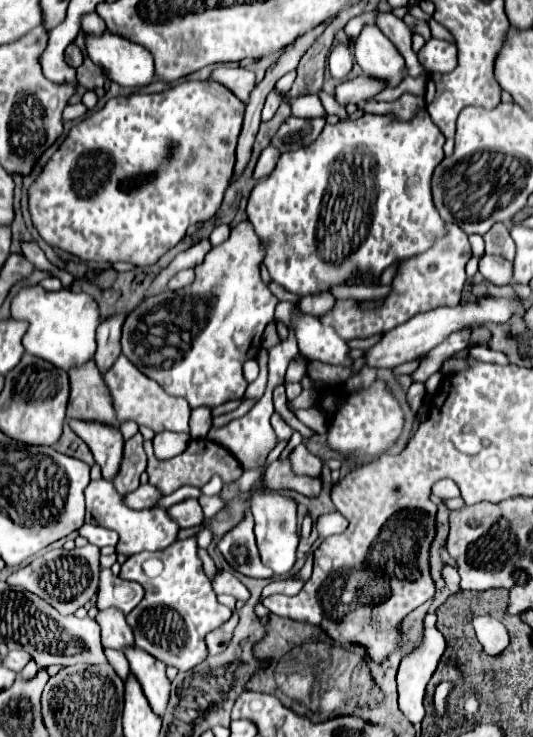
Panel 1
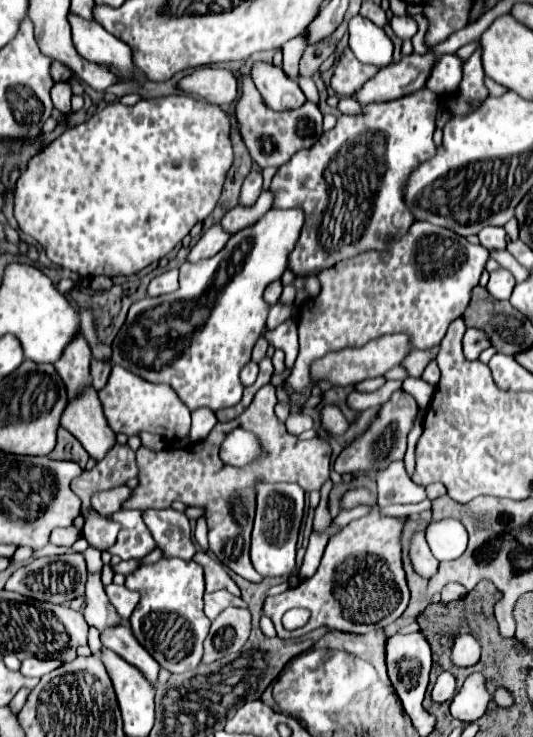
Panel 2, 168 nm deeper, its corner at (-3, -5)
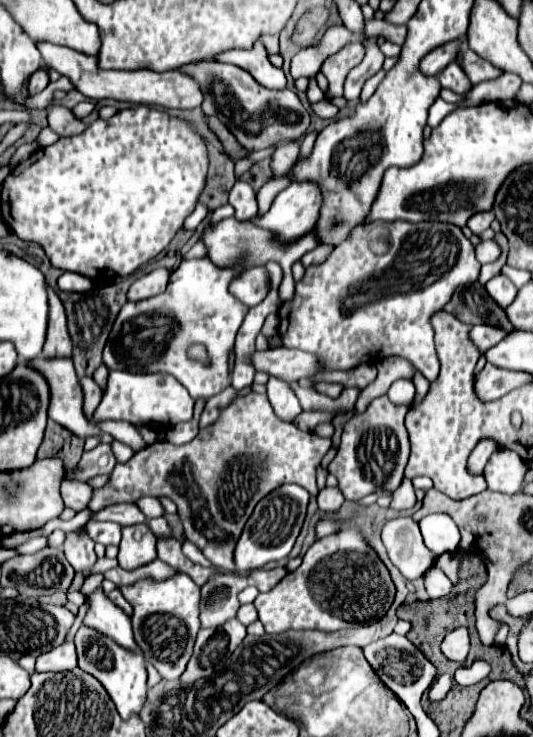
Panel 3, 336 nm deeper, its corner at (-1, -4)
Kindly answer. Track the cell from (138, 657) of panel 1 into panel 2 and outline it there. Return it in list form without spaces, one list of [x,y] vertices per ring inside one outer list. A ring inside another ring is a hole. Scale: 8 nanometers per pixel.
[[[119,623],[113,627],[107,627],[105,631],[101,631],[101,643],[115,651],[119,657],[123,657],[127,663],[135,665],[143,675],[147,675],[147,679],[157,685],[157,673],[159,673],[159,663],[137,643],[137,639],[133,637],[131,625],[129,623]]]

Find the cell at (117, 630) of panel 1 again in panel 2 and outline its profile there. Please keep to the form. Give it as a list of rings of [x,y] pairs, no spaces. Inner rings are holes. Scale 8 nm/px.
[[[87,573],[87,583],[85,583],[85,609],[83,609],[85,621],[99,631],[105,627],[121,623],[117,619],[117,611],[113,611],[113,605],[109,603],[103,583],[101,583],[101,573]]]

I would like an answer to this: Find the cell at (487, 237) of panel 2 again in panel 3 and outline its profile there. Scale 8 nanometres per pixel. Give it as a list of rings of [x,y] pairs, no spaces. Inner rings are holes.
[[[479,212],[479,214],[475,214],[469,222],[467,222],[467,226],[471,228],[471,232],[473,234],[481,234],[481,232],[485,232],[487,228],[491,228],[491,222],[495,220],[495,214],[491,214],[491,212]]]

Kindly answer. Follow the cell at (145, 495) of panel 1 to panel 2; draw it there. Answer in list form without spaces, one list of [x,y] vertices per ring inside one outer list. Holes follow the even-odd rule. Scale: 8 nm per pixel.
[[[121,485],[121,487],[113,487],[107,491],[97,491],[91,495],[91,507],[99,513],[99,515],[109,515],[115,513],[117,509],[121,509],[121,503],[131,495],[131,489]]]

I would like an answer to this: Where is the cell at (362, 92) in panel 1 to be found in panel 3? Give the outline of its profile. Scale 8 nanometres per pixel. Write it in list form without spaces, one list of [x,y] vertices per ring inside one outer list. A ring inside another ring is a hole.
[[[453,40],[453,42],[447,42],[447,44],[443,44],[443,46],[437,46],[435,50],[431,50],[431,52],[419,62],[419,72],[421,72],[421,74],[427,74],[427,76],[437,76],[447,64],[451,64],[451,62],[457,58],[459,46],[461,46],[459,40]]]

